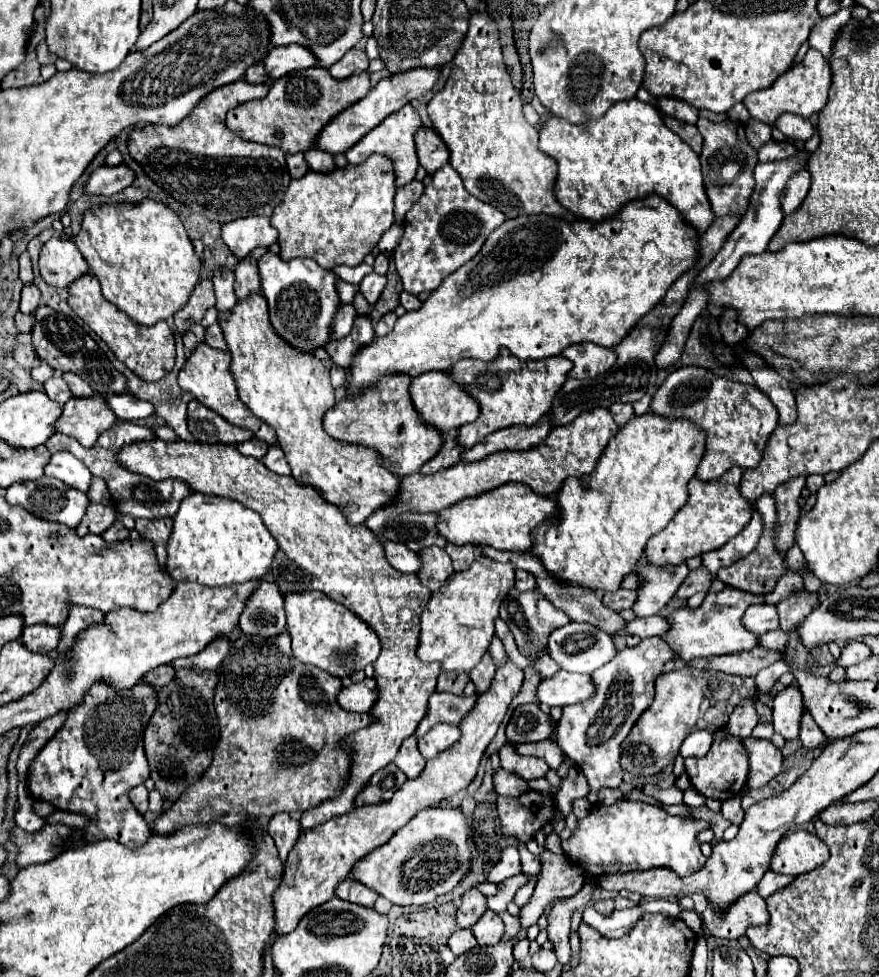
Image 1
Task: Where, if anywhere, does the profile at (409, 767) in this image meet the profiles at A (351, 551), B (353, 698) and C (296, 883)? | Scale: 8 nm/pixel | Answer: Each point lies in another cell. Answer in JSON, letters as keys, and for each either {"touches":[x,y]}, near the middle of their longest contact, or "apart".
{"A":{"touches":[400,745]},"B":"apart","C":{"touches":[421,772]}}

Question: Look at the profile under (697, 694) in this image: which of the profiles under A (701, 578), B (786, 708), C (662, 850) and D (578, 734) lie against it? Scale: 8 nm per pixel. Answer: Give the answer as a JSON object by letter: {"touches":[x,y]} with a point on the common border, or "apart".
{"A":"apart","B":"apart","C":"apart","D":{"touches":[635,721]}}

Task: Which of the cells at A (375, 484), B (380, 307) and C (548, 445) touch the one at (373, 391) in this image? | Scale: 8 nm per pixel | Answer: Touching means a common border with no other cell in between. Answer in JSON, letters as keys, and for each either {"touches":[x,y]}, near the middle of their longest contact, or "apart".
{"A":{"touches":[356,443]},"B":"apart","C":{"touches":[411,473]}}

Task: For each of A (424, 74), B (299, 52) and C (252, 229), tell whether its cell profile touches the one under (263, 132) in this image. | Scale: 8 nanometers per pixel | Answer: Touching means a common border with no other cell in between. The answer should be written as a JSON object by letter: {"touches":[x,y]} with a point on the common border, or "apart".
{"A":{"touches":[339,113]},"B":{"touches":[294,71]},"C":"apart"}

